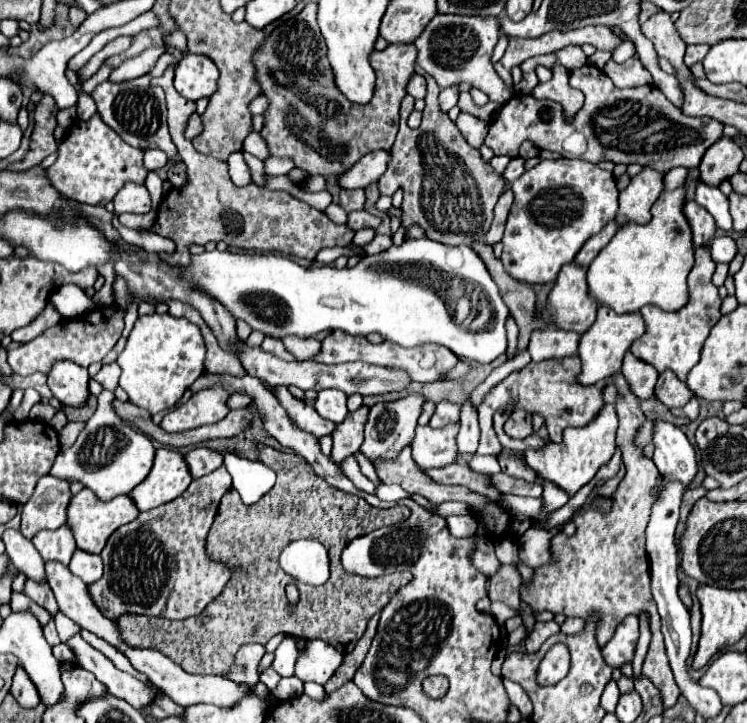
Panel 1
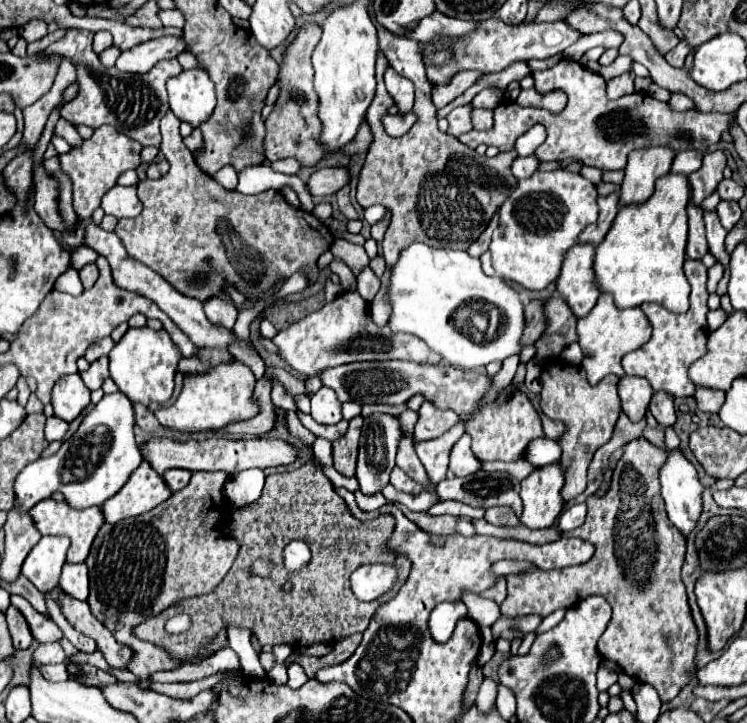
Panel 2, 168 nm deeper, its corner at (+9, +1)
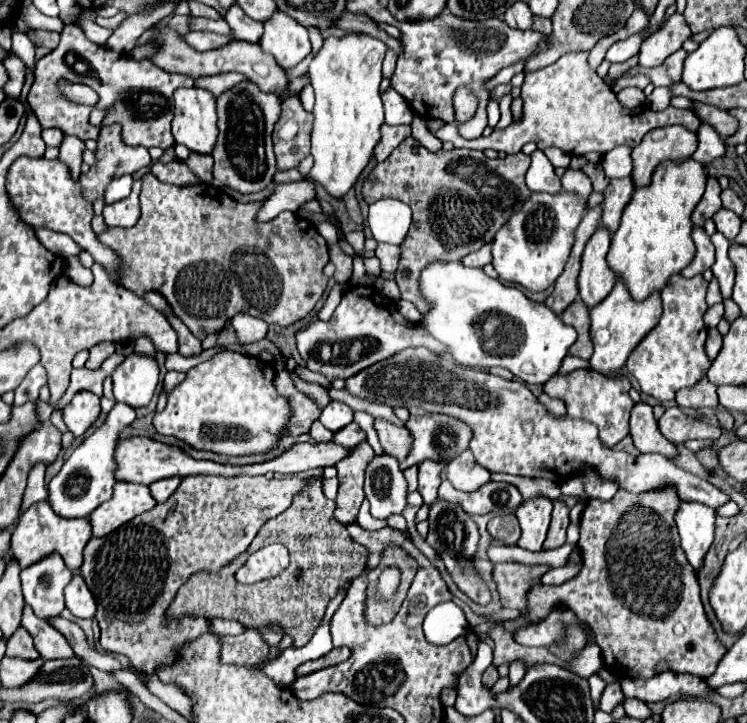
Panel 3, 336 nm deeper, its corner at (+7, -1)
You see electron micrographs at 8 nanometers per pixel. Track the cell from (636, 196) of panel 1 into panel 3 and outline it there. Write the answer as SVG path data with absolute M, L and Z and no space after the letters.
M672 125L652 129L644 135L640 145L632 151L632 181L634 187L648 187L652 181L654 169L662 161L686 161L698 147L696 133L688 131L686 127Z

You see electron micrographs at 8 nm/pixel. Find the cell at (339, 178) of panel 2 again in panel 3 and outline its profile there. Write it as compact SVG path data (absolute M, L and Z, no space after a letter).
M302 179L296 183L278 185L276 191L266 199L264 207L258 211L258 221L270 221L282 211L296 211L306 201L316 199L316 183Z

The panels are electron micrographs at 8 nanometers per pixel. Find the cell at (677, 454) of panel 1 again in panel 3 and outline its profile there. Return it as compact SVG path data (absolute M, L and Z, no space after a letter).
M680 501L674 515L682 549L694 567L700 569L702 557L714 539L714 511L698 501Z

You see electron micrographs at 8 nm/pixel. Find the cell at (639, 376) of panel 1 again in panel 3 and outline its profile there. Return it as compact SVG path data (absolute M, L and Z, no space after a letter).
M638 401L632 407L630 437L636 449L640 449L642 453L662 453L670 459L672 455L676 455L674 445L668 439L664 439L664 435L660 433L658 423L654 421L654 415L652 415L652 407L644 401Z

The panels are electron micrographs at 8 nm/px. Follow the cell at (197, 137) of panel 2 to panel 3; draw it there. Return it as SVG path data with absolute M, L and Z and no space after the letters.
M192 153L186 159L186 165L190 167L190 171L204 183L212 183L212 157L210 155L202 155L202 153Z

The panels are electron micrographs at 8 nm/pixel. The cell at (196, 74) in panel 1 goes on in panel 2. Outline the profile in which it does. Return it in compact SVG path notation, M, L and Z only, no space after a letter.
M202 69L182 71L180 75L168 79L170 109L180 119L190 123L194 129L210 119L216 105L214 83Z

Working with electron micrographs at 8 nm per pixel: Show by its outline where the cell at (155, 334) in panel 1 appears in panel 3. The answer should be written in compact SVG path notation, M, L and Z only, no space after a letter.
M130 353L112 373L116 401L128 403L130 407L146 407L158 387L160 367L156 357L144 353Z

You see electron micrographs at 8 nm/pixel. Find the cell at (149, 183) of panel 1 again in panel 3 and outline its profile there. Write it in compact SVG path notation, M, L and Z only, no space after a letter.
M124 175L124 177L114 179L108 185L108 191L106 191L106 203L120 201L120 199L128 197L130 195L130 189L132 189L132 175Z

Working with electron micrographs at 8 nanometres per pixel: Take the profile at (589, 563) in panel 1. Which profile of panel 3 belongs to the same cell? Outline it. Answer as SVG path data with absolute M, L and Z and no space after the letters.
M660 487L642 493L620 489L610 501L602 505L586 505L580 523L580 551L584 557L580 573L562 585L532 587L526 595L528 607L524 613L520 613L520 617L500 623L482 623L474 627L474 633L488 635L494 627L500 625L514 635L522 627L540 623L540 619L544 619L556 605L562 605L572 609L582 621L592 627L602 649L606 669L610 669L616 677L652 679L658 675L656 665L666 663L674 673L690 673L700 679L708 679L716 671L716 663L724 657L726 649L722 643L718 643L718 637L704 615L696 575L692 573L692 565L680 547L674 523L676 503L680 503L676 487Z

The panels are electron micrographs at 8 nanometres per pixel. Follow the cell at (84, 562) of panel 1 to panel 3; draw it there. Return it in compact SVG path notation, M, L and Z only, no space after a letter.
M74 573L72 581L64 589L66 595L66 607L80 619L92 619L96 613L96 601L90 593L90 589L84 583L84 577L80 573Z

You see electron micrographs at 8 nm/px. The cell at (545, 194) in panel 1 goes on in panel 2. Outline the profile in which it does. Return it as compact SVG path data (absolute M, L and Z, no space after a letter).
M564 169L536 171L532 177L520 179L518 187L498 211L500 225L490 243L496 275L532 291L554 283L560 275L566 251L578 243L582 229L598 219L596 199L596 187L590 181Z

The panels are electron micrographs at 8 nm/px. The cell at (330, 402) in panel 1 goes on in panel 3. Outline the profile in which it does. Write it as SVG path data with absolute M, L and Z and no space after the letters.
M330 401L320 413L320 423L330 431L338 431L340 427L346 427L352 421L352 415L354 411L348 405L340 401Z

